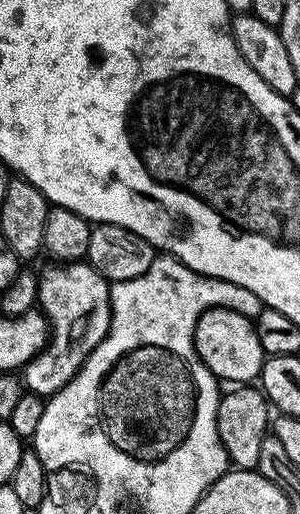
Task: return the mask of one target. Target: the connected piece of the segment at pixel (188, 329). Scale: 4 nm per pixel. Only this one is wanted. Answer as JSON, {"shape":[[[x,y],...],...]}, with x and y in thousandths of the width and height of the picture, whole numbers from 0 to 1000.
{"shape":[[[553,492],[533,494],[470,539],[370,551],[370,638],[357,644],[357,658],[323,671],[323,679],[310,679],[277,716],[253,726],[263,745],[317,745],[317,737],[343,730],[343,714],[357,714],[357,706],[370,706],[370,698],[383,698],[410,675],[450,675],[450,667],[557,667],[557,675],[583,675],[583,683],[637,698],[650,730],[663,730],[663,737],[677,737],[703,761],[737,761],[733,739],[707,730],[650,685],[650,634],[670,609],[697,599],[793,599],[797,588],[823,580],[813,558],[663,535],[600,504]]]}

